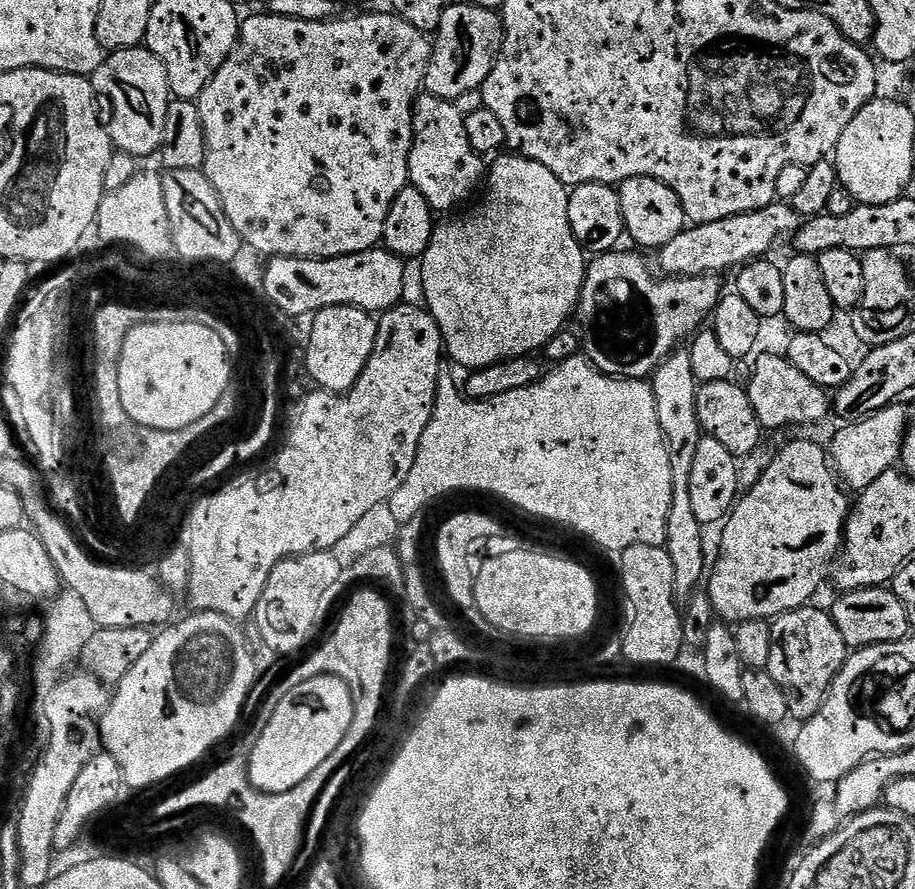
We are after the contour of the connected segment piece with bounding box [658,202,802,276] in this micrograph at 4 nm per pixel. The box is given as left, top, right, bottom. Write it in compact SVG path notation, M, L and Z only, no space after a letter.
M774 202L762 210L722 218L718 222L685 227L671 242L659 249L659 271L678 276L706 276L721 274L727 268L739 269L749 260L759 260L769 255L768 251L779 240L795 237L802 218L788 202Z

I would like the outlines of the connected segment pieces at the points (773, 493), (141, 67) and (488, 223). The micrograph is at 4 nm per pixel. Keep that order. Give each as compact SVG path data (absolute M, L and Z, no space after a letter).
M792 440L785 448L783 445L777 451L776 457L770 462L770 466L762 474L762 478L758 478L758 482L753 488L747 489L737 499L736 507L728 513L727 520L723 521L722 529L724 528L724 533L720 536L720 557L717 560L715 557L714 563L710 568L710 575L706 580L706 591L710 602L714 606L717 617L721 621L735 626L747 620L771 621L773 618L786 614L790 610L805 607L811 601L808 599L823 586L824 579L827 576L829 579L836 562L836 557L840 555L840 549L844 547L844 525L848 523L848 514L850 511L850 496L848 500L847 494L849 495L842 487L841 481L838 479L830 463L829 453L825 449L823 452L812 440Z
M141 46L105 55L102 66L98 66L90 79L97 97L109 96L112 99L112 124L110 120L107 130L113 145L119 151L137 158L155 157L162 146L162 130L166 130L166 110L170 99L166 66L162 66L160 59L147 46Z
M497 155L487 169L486 188L488 184L488 193L485 194L484 201L477 206L476 213L473 216L460 216L457 220L448 220L445 224L443 222L437 223L436 228L432 231L430 246L425 250L422 259L419 261L419 264L421 263L420 284L424 287L425 301L423 300L423 303L426 305L428 313L434 318L436 325L440 327L440 336L444 339L447 359L450 358L454 363L461 364L464 370L494 366L503 360L530 356L543 350L550 342L550 338L554 338L554 334L561 332L573 319L582 294L584 276L588 272L586 253L581 248L578 238L574 238L574 230L570 230L569 189L558 178L554 178L554 174L550 174L550 170L546 170L546 166L528 160L524 156L504 155Z

